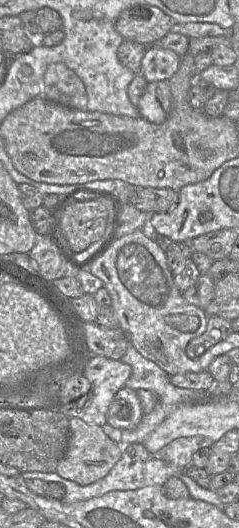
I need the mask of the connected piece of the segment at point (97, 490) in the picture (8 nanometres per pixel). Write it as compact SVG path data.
M126 452L121 454L119 461L113 466L110 472L102 479L91 483L89 485L81 486L73 481L62 478L57 472L44 473L44 472L21 472L21 476L27 479L41 479L46 482L58 482L64 485L66 491L62 502L72 504L75 502L85 501L91 498L100 497L110 491L125 491L125 490L136 490L146 486L152 485L164 485L166 481L171 477L178 477L188 488L190 497L196 500L201 500L217 507L223 507L217 493L201 487L192 478L187 476L184 471L180 471L178 468L170 465L164 460L151 455L151 457L145 461L133 460Z

